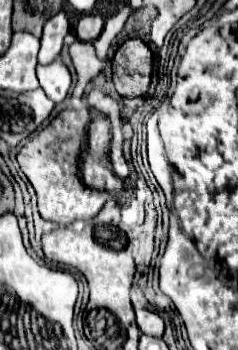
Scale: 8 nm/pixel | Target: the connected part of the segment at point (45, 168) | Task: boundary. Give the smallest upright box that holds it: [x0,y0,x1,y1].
[16,110,110,224]

